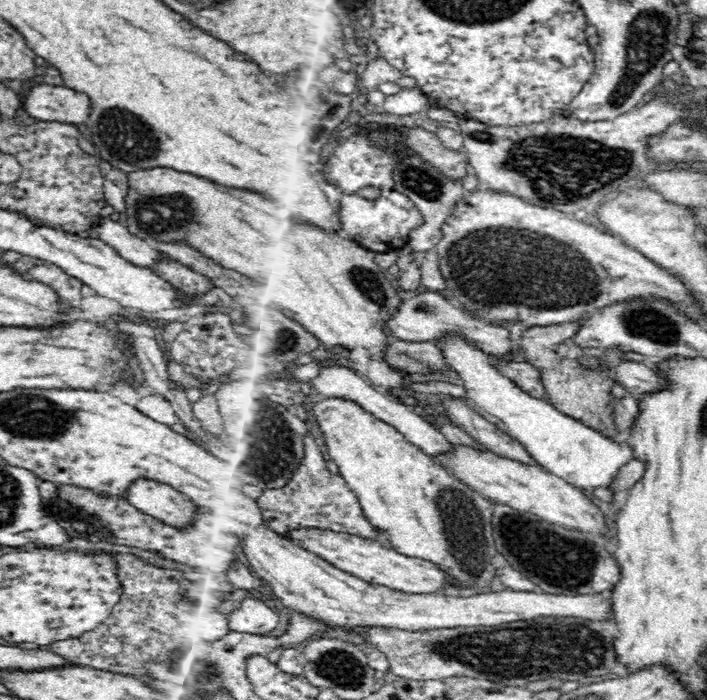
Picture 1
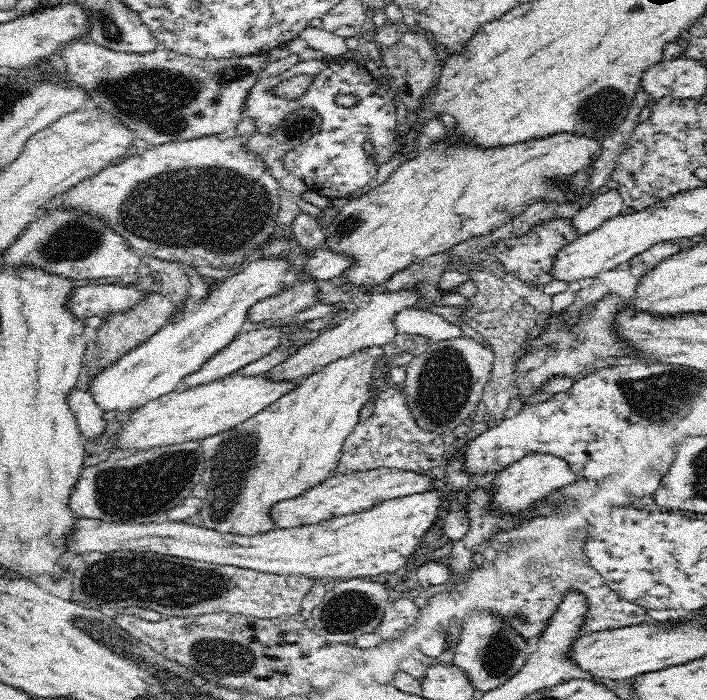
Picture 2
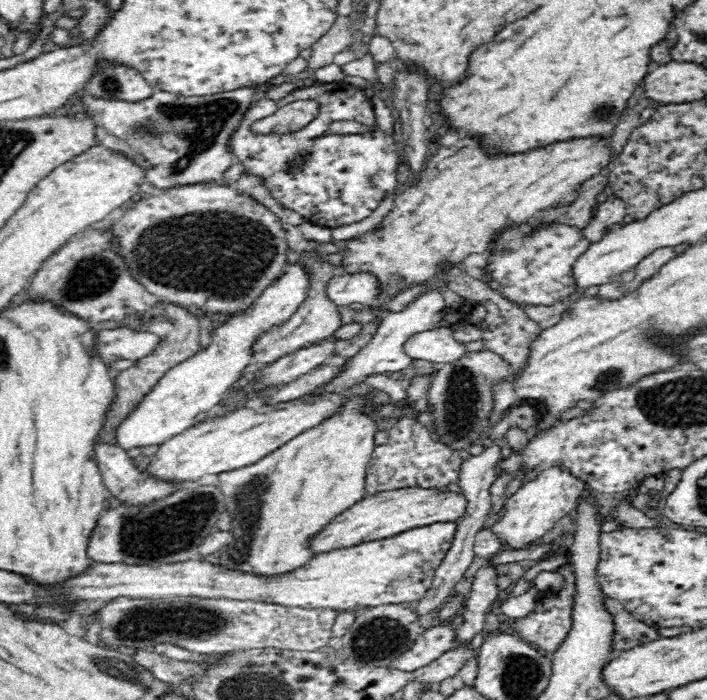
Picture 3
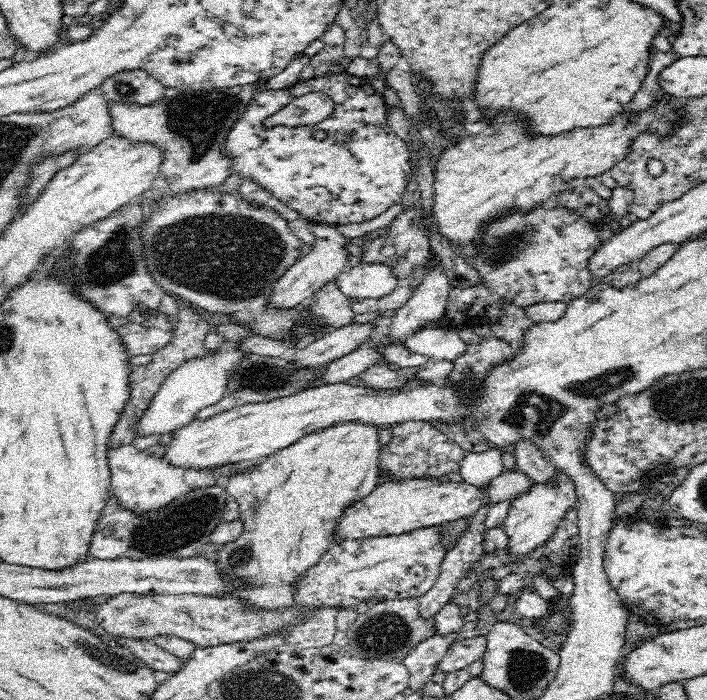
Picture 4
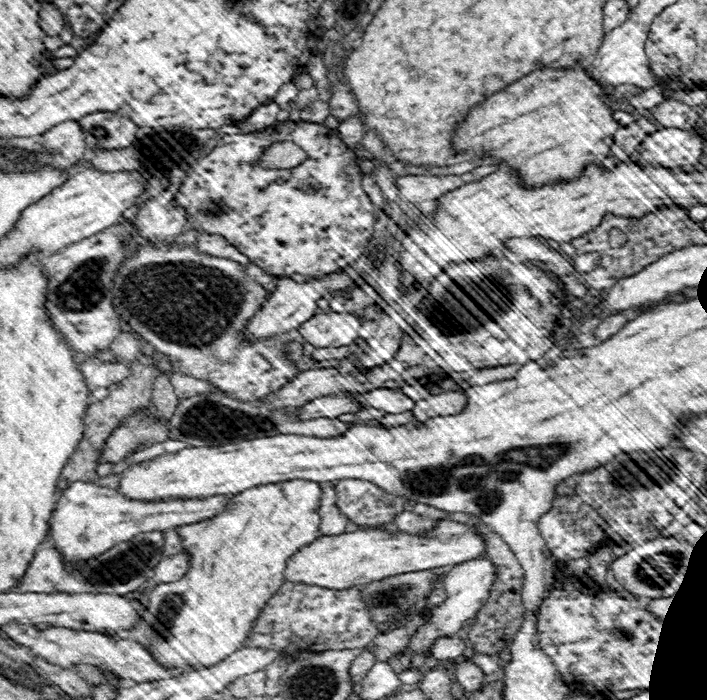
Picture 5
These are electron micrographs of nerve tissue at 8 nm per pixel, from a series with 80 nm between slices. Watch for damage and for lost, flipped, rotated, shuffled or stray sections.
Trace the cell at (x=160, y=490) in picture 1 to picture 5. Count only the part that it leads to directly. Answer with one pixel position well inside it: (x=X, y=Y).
(x=470, y=585)

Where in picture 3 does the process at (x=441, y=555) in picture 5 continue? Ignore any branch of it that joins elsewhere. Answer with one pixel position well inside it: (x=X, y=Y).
(x=382, y=516)

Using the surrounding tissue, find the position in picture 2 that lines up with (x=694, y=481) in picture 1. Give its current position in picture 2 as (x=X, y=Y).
(x=7, y=402)

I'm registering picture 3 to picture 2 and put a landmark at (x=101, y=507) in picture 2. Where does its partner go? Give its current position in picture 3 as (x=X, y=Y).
(x=125, y=551)

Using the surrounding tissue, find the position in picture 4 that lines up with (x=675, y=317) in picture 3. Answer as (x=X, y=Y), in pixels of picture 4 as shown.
(x=681, y=314)

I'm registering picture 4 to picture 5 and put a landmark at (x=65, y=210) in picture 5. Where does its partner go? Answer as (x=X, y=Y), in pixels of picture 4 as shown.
(x=102, y=177)

